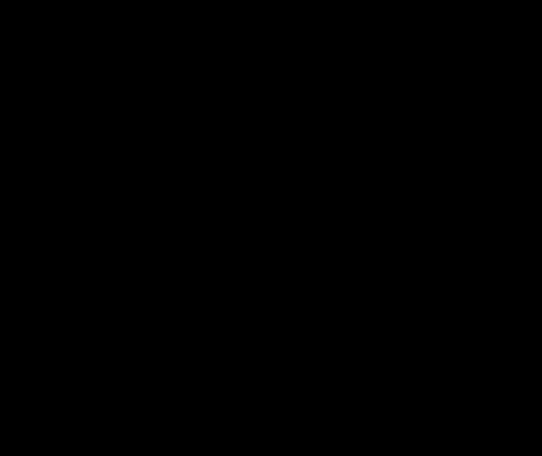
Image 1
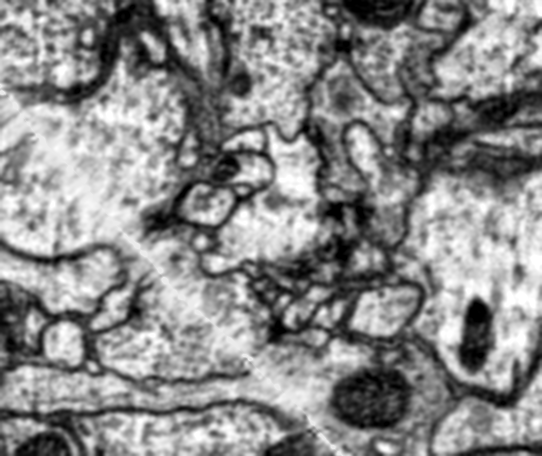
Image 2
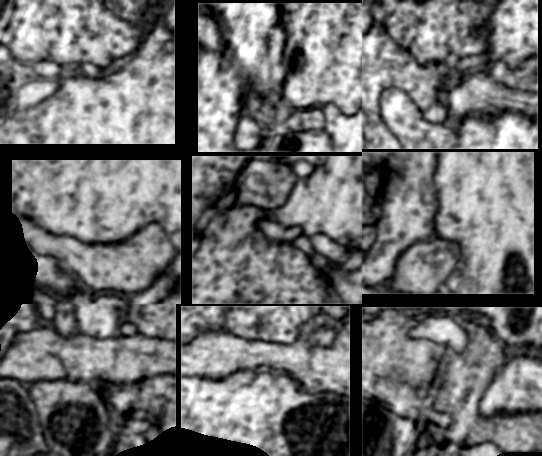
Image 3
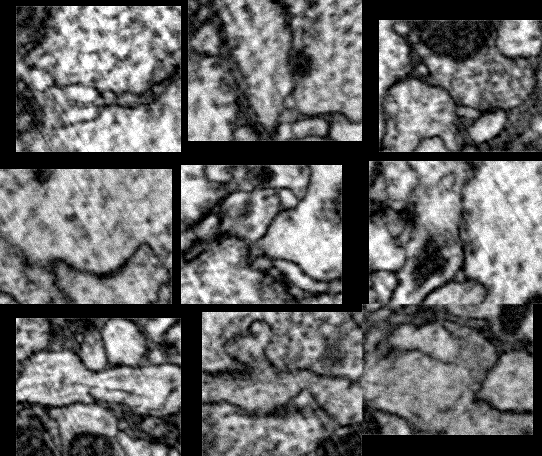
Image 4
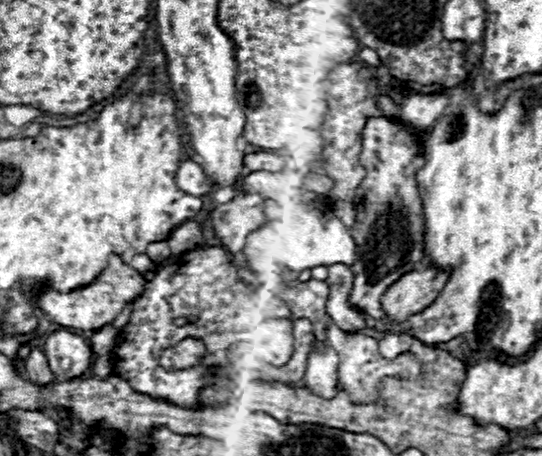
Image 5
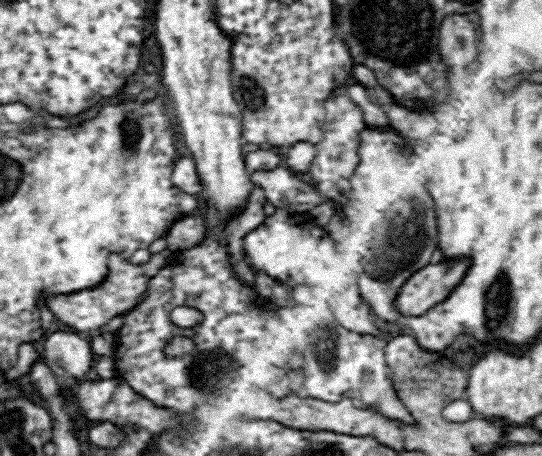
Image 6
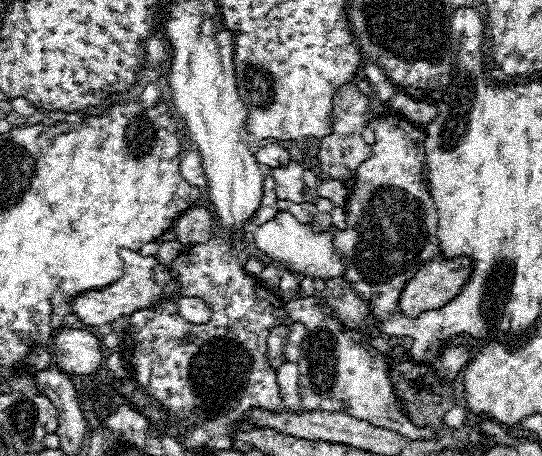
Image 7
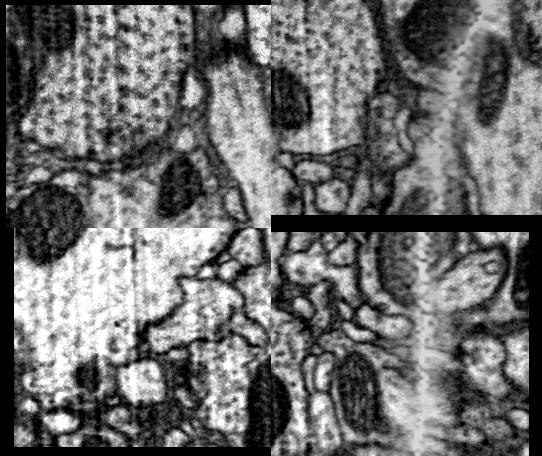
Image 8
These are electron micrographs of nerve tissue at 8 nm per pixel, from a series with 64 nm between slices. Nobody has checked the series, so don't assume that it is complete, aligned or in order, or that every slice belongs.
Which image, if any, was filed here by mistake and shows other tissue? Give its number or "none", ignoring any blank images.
none

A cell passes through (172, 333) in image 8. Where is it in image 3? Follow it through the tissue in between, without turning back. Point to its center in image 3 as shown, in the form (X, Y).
(130, 267)

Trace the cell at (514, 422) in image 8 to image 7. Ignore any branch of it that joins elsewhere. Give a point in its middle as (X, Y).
(492, 429)

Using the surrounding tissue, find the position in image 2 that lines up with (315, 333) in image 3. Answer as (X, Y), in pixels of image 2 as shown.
(280, 358)

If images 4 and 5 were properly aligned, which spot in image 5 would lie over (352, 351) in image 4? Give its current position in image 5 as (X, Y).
(292, 345)

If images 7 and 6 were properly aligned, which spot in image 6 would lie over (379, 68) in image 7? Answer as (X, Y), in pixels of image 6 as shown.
(373, 75)

